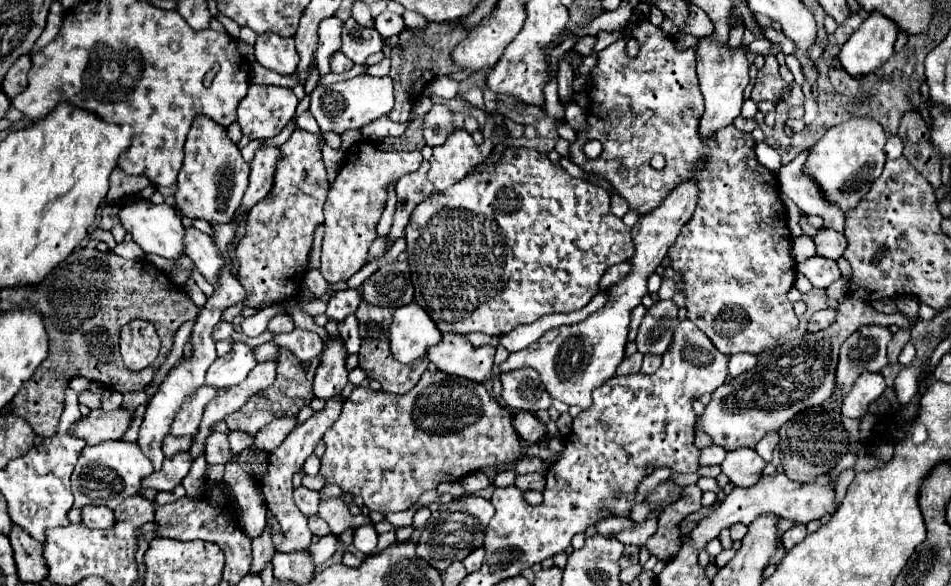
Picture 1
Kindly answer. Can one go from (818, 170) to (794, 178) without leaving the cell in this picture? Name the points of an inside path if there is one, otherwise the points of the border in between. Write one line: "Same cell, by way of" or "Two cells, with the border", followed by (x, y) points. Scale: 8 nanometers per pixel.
Two cells, with the border (810, 149), (803, 172), (815, 180), (817, 184), (820, 184), (825, 196), (831, 202), (834, 202), (834, 205), (839, 205), (845, 212)

